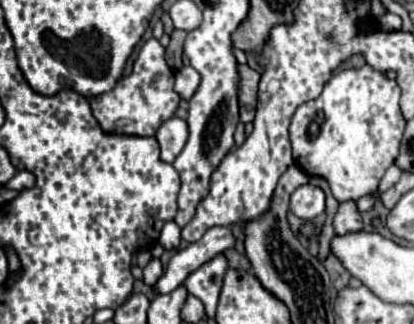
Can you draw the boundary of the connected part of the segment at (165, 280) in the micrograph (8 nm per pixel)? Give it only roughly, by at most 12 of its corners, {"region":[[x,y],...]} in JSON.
{"region":[[224,226],[178,250],[152,286],[170,294],[194,270],[234,246]]}

